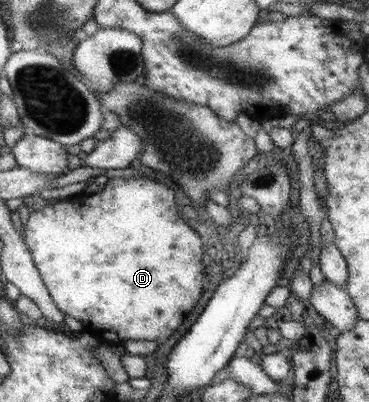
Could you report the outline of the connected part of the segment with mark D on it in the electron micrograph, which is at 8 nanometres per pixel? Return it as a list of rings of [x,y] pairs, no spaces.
[[[144,177],[140,179],[108,179],[100,193],[93,195],[80,193],[71,198],[48,202],[40,211],[29,214],[27,223],[20,229],[25,245],[29,250],[35,267],[38,269],[42,283],[47,289],[53,304],[61,313],[77,319],[83,330],[92,333],[103,343],[124,345],[125,341],[154,341],[165,342],[166,339],[179,327],[185,319],[185,315],[193,309],[201,299],[203,287],[203,265],[201,265],[201,239],[193,231],[182,216],[177,214],[175,208],[174,192]]]

